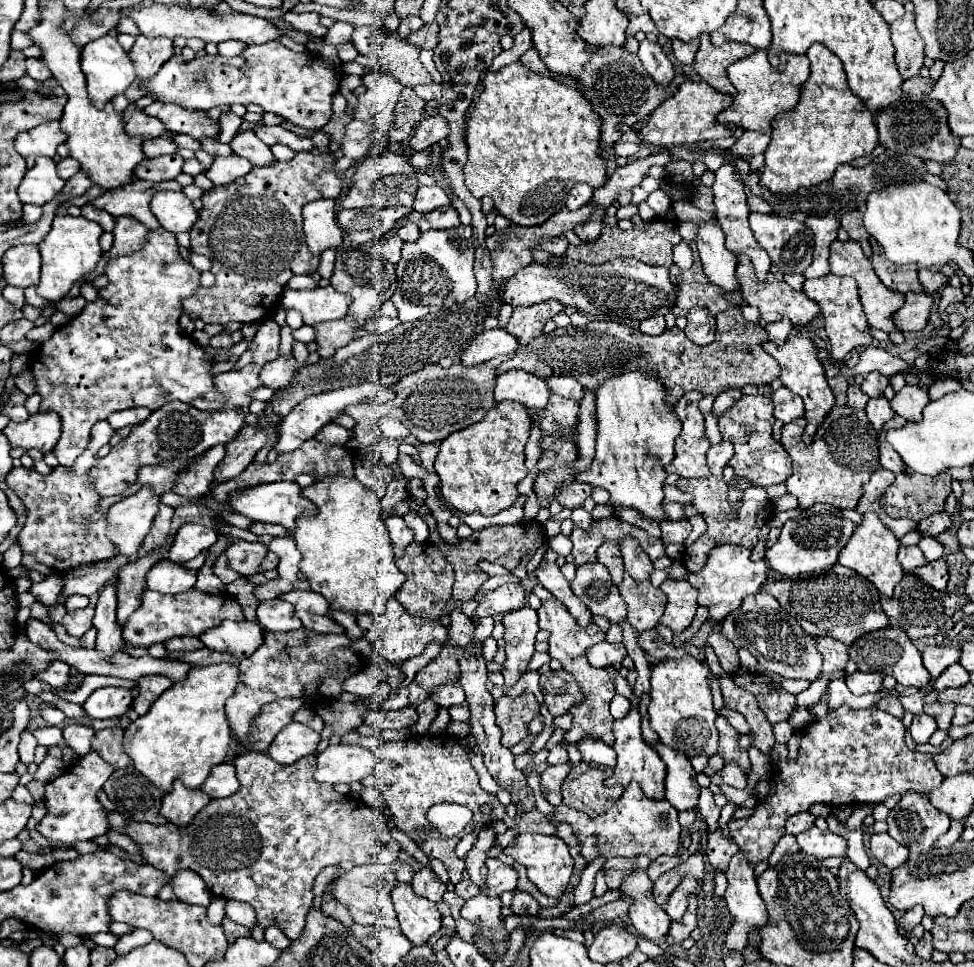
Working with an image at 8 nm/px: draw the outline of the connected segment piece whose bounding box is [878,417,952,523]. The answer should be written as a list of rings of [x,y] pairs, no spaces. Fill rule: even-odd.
[[[894,417],[894,419],[890,419],[890,421],[884,425],[882,433],[878,435],[878,441],[880,441],[880,465],[882,465],[884,469],[894,471],[894,475],[896,475],[894,485],[890,485],[890,487],[886,489],[886,493],[884,493],[882,499],[880,499],[880,505],[882,505],[882,509],[884,509],[890,517],[894,517],[894,519],[908,517],[908,519],[920,523],[922,519],[926,519],[926,517],[930,517],[930,515],[934,515],[934,513],[944,511],[944,501],[946,501],[946,497],[950,495],[950,481],[952,481],[952,477],[950,477],[950,473],[938,473],[936,477],[922,477],[922,475],[918,475],[918,473],[906,469],[904,461],[898,457],[898,453],[896,453],[896,451],[892,449],[892,445],[886,441],[886,431],[888,431],[888,429],[898,429],[898,427],[904,427],[904,425],[906,425],[906,419]]]

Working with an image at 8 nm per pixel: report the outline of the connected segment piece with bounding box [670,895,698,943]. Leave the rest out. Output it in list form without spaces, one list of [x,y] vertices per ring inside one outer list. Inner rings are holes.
[[[694,895],[694,897],[688,901],[688,909],[686,909],[684,917],[670,927],[670,937],[674,937],[676,943],[680,943],[680,941],[684,941],[686,937],[690,937],[690,933],[696,929],[696,925],[698,925],[696,909],[698,909],[698,899],[696,899],[696,895]]]

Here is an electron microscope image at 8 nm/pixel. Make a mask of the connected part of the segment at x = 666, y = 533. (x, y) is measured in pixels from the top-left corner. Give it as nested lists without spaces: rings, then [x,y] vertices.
[[[682,519],[682,521],[664,521],[660,525],[660,529],[662,529],[664,543],[668,543],[668,541],[670,543],[684,543],[686,537],[690,535],[692,526],[686,519]]]

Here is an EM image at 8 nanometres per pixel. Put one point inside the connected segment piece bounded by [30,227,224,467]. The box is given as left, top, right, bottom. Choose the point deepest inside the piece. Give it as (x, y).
(126, 349)

